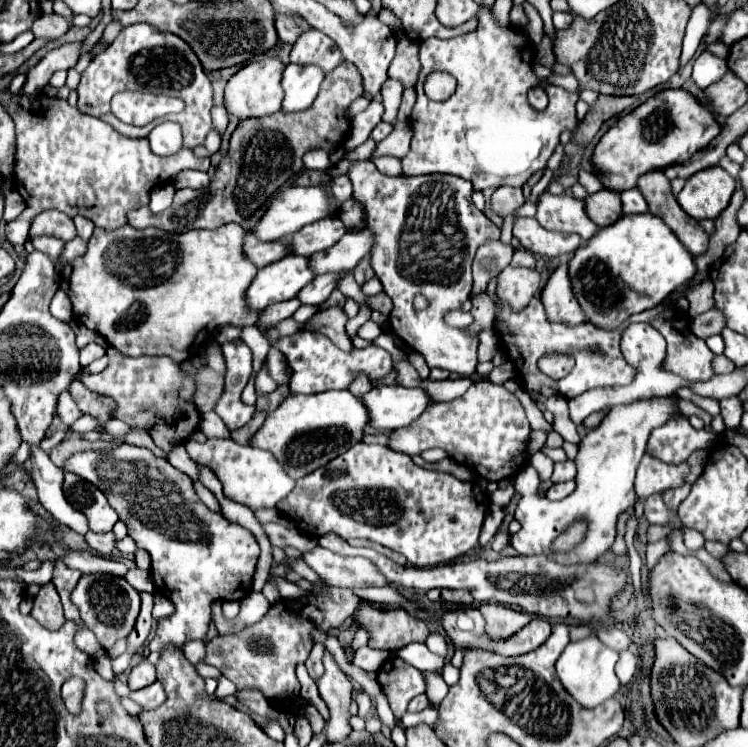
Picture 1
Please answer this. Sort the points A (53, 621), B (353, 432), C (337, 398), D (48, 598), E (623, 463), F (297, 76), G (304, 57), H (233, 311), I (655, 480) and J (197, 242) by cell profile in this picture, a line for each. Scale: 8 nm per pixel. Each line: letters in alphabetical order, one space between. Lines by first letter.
A D
B C
E
F
G
H J
I

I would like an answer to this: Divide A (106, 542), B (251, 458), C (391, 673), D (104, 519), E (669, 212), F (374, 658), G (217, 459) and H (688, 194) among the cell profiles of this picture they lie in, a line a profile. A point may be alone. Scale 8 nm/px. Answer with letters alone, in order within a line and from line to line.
A
B G
C
D
E
F
H

